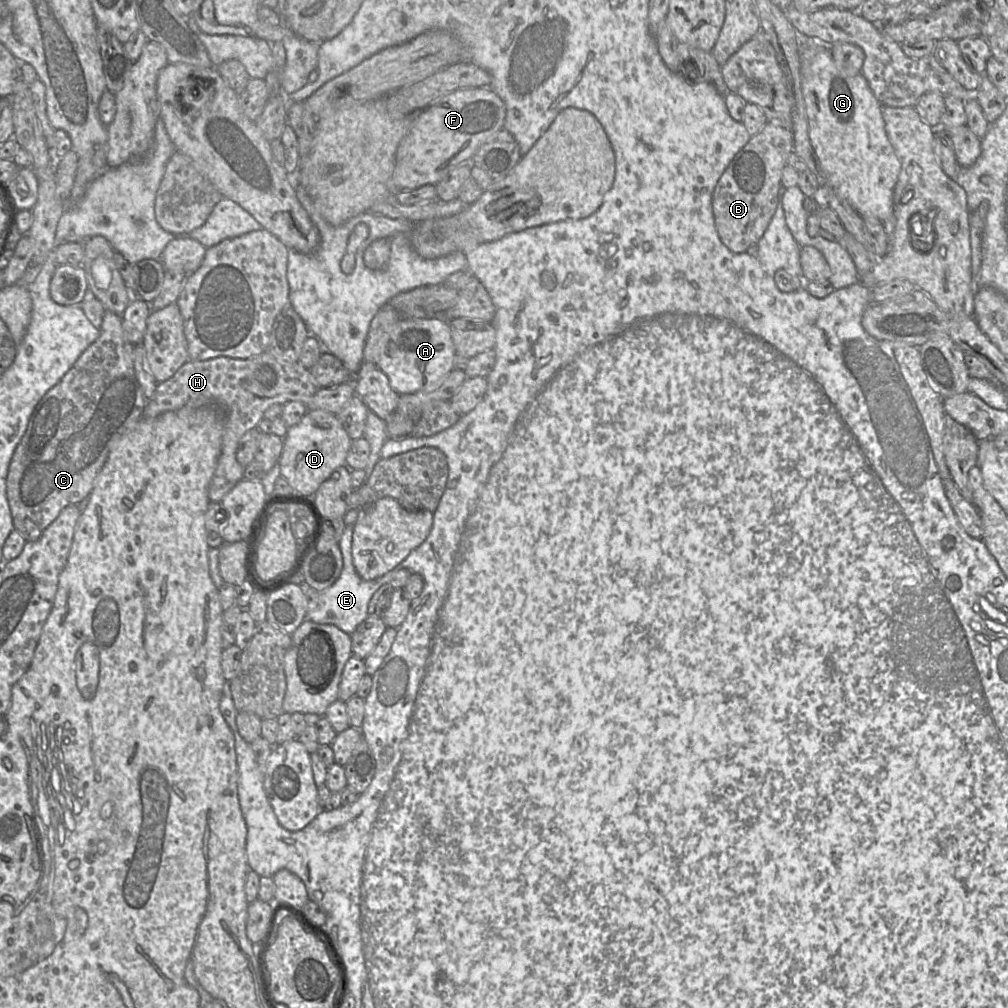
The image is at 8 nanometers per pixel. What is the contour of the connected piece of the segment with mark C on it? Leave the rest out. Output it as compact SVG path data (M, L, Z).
M106 310L100 335L64 377L36 405L9 465L6 495L14 529L26 542L36 541L69 505L89 497L110 450L142 418L147 403L134 366L134 348L125 337L120 315Z

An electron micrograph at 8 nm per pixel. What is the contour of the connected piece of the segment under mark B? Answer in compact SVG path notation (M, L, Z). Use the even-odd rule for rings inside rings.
M768 121L759 133L750 137L719 178L712 211L718 236L730 251L745 252L763 236L777 208L782 170L792 151L792 130Z

